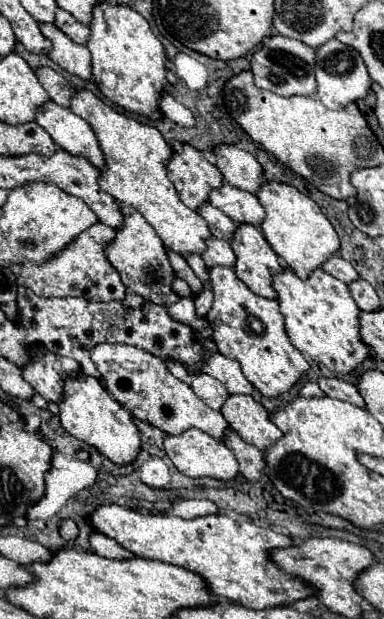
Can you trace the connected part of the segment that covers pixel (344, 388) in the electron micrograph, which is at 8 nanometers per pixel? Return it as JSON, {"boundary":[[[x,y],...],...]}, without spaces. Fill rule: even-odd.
{"boundary":[[[321,377],[317,383],[325,391],[327,397],[333,397],[333,399],[339,399],[339,401],[347,401],[347,403],[353,403],[353,405],[365,409],[365,401],[359,395],[359,391],[357,391],[355,385],[343,381],[343,379],[335,379],[335,377],[331,377],[331,379]]]}

